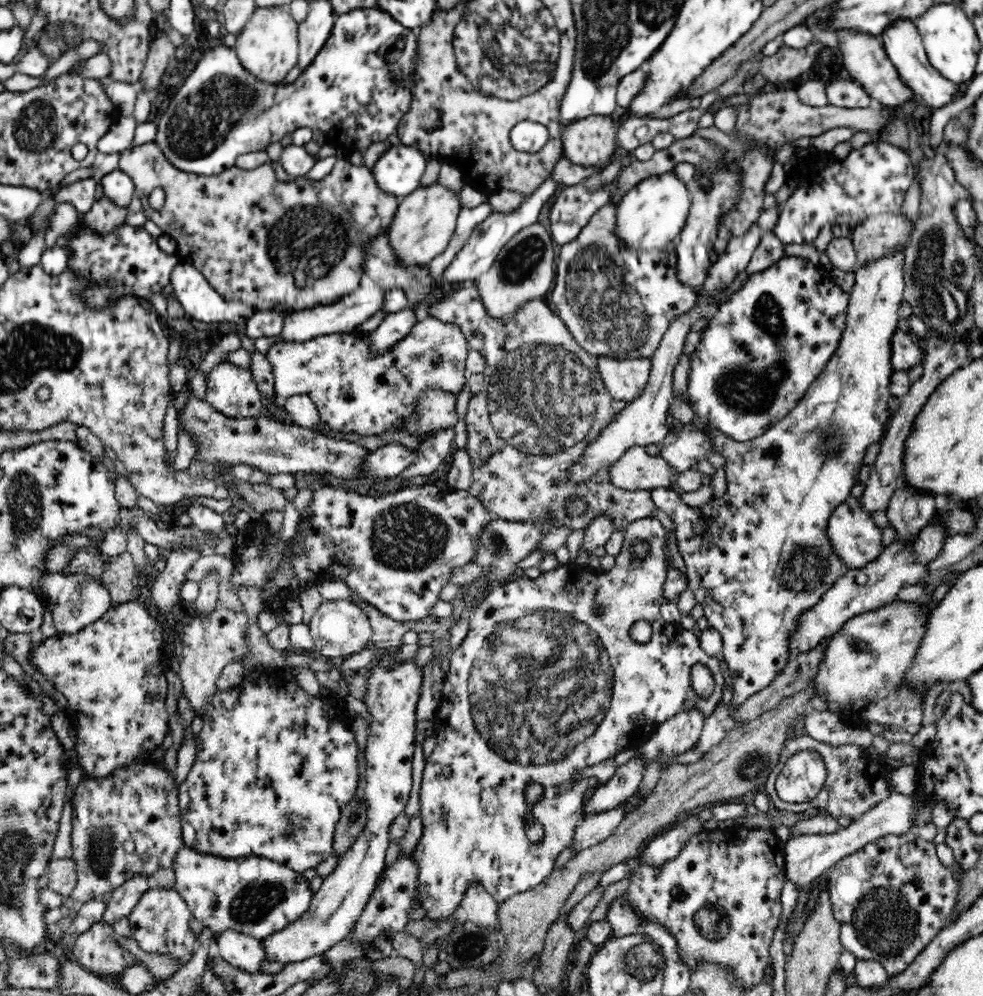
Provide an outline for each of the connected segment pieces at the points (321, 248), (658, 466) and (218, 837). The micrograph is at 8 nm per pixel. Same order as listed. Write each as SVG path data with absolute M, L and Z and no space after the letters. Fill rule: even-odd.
M142 144L128 148L121 152L120 161L118 162L120 170L126 172L127 176L133 180L135 185L135 195L141 200L142 210L147 220L154 221L156 225L162 229L164 235L170 235L178 244L177 256L185 263L195 266L206 278L207 281L229 301L242 301L254 305L257 309L270 310L272 304L286 304L295 311L306 310L306 308L314 308L318 304L326 306L326 304L334 304L336 300L340 300L342 296L346 296L349 292L356 290L360 286L362 276L364 276L365 255L371 246L370 238L383 234L388 236L388 230L392 226L394 216L398 210L399 197L383 192L374 179L373 173L367 167L362 165L354 165L350 162L348 154L337 150L337 161L332 168L332 172L328 176L324 176L323 180L310 180L307 176L297 177L292 182L280 182L276 178L276 172L270 162L258 165L254 170L242 170L234 165L229 170L219 173L215 176L200 176L190 172L183 172L174 167L162 150L155 144ZM156 188L162 188L166 193L164 205L160 210L156 210L150 206L148 199Z
M634 445L610 468L610 481L629 491L675 488L678 471L660 454L651 456L643 446Z
M260 674L258 678L248 678L248 680L244 678L244 682L231 687L230 690L218 691L211 698L210 704L207 704L202 719L204 727L196 740L195 761L178 790L185 846L198 852L228 858L250 855L264 857L300 874L310 868L316 869L320 862L324 862L333 853L335 828L340 820L340 813L342 808L354 798L358 786L358 761L361 753L342 702L336 697L312 696L282 676L276 676L276 674L262 676Z

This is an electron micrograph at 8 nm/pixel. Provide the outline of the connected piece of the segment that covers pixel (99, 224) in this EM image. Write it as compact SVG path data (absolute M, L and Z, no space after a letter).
M103 195L94 201L93 207L85 215L82 215L82 222L92 231L106 234L125 223L128 210L128 207L114 205L110 197Z

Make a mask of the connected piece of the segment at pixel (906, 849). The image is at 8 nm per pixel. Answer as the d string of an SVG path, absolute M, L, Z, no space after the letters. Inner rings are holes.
M918 828L900 836L883 836L839 860L829 871L826 889L829 890L834 918L840 923L839 939L845 950L857 959L882 963L889 976L900 974L947 925L948 916L958 906L963 873L958 871L956 862L954 864L954 867L946 868L936 855L935 843L922 839ZM915 876L919 883L915 883Z

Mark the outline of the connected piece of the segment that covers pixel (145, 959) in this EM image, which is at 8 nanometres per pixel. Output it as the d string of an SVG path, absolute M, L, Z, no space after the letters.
M118 936L118 942L148 967L155 980L168 979L174 973L178 972L180 964L183 963L183 959L176 958L176 955L173 953L154 953L142 950L142 948L136 944L136 940L132 940L132 938L128 940L128 938Z

